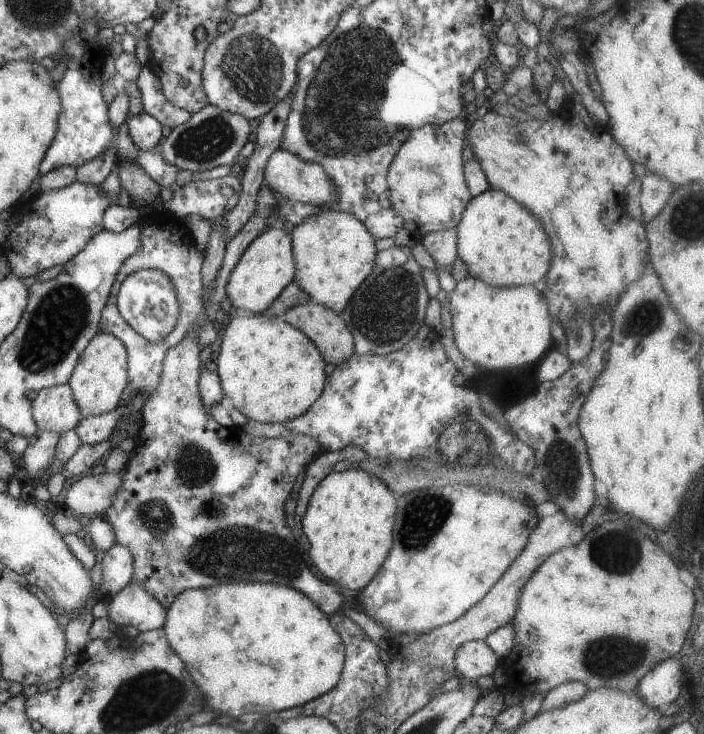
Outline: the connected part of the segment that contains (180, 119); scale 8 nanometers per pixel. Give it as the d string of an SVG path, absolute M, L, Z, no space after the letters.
M148 64L140 66L138 77L134 81L139 90L142 109L160 125L172 128L189 120L191 114L165 100L159 79L149 70Z

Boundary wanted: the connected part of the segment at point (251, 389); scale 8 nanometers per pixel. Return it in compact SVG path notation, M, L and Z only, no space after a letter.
M265 312L231 319L216 357L226 404L258 423L280 423L303 414L323 390L325 365L317 347L300 330Z

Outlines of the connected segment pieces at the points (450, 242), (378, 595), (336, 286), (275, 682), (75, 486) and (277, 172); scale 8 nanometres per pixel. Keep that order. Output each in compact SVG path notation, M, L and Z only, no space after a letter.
M456 230L433 231L422 236L420 244L439 268L449 268L456 259Z
M451 482L440 487L429 487L419 489L396 496L396 509L392 524L392 547L385 557L383 564L371 577L371 580L360 590L360 600L368 616L375 622L379 622L393 632L393 634L403 634L411 632L427 632L428 630L447 624L459 618L472 604L481 600L487 591L495 584L495 581L505 572L511 561L521 552L526 545L529 533L536 527L541 517L535 512L535 506L529 506L519 499L514 499L505 493L489 488L487 490L473 485L462 485Z
M329 209L319 211L318 215L311 215L296 224L292 228L290 239L294 262L293 281L308 294L309 300L336 313L345 308L355 289L369 276L376 264L375 239L369 234L364 224L348 212Z
M241 581L182 590L166 608L162 627L171 650L181 659L188 674L191 675L201 691L202 710L215 710L215 712L221 712L221 714L231 717L241 716L245 712L259 712L259 714L271 716L276 715L279 711L305 704L334 687L339 680L343 666L344 646L339 635L331 628L328 616L321 612L307 596L287 585Z
M120 471L75 479L65 494L63 505L83 515L84 520L101 516L116 497L121 481Z
M281 148L275 150L267 159L262 178L263 183L267 183L274 194L279 194L279 198L296 203L309 203L319 207L332 203L336 198L336 188L320 164L301 160Z

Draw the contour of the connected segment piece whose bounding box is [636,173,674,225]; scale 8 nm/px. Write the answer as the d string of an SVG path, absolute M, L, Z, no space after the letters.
M647 173L640 177L640 192L637 201L641 207L641 223L647 224L663 208L674 186L662 176Z

